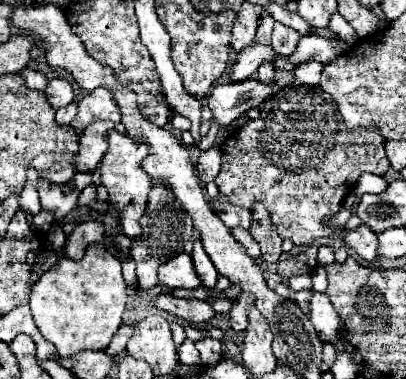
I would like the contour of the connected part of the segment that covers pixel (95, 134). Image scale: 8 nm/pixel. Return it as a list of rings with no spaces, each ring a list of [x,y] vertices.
[[[96,122],[84,130],[84,134],[80,136],[80,150],[74,158],[78,170],[90,170],[98,166],[100,158],[108,148],[104,134],[112,128],[114,128],[112,122]]]

